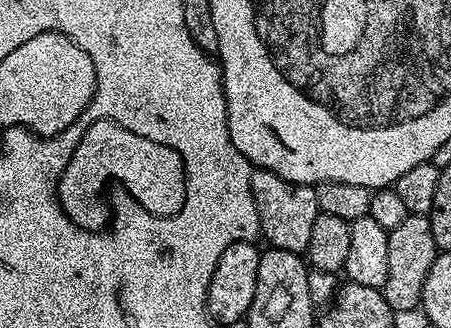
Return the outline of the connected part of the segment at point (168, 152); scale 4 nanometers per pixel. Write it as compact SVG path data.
M97 120L82 131L80 142L70 148L70 161L58 183L60 206L64 214L68 214L72 222L76 222L76 226L88 230L103 230L107 227L108 212L106 216L106 204L102 201L102 191L105 190L109 179L119 180L135 202L155 214L182 208L186 201L186 171L184 162L180 154L176 154L176 150L168 146L160 146L160 142L140 138L140 134L132 134L132 130L124 130L124 126L111 120Z

